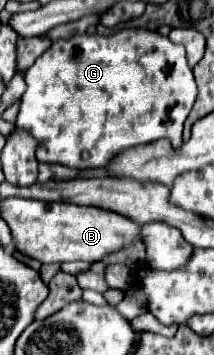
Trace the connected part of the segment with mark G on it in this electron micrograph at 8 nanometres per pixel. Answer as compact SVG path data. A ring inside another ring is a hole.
M120 29L112 35L74 35L70 39L58 39L50 45L50 49L46 53L42 53L34 65L26 71L26 93L20 97L22 99L22 105L20 105L20 113L18 113L18 119L16 119L16 125L18 127L24 127L24 129L30 129L32 135L36 137L36 141L40 141L38 149L36 149L36 157L38 161L44 161L44 163L60 163L60 165L66 165L66 167L74 167L74 169L86 169L86 167L104 167L110 157L114 157L118 151L122 149L128 149L132 145L140 145L140 143L150 143L150 141L156 141L156 139L162 139L162 137L168 137L172 141L172 147L180 147L182 145L182 125L194 105L194 99L196 99L196 93L198 93L198 87L196 87L196 79L194 79L194 73L192 69L188 67L186 63L186 51L182 45L174 45L168 37L162 37L158 31L150 31L150 29ZM88 153L90 157L88 159L82 159L82 155Z

